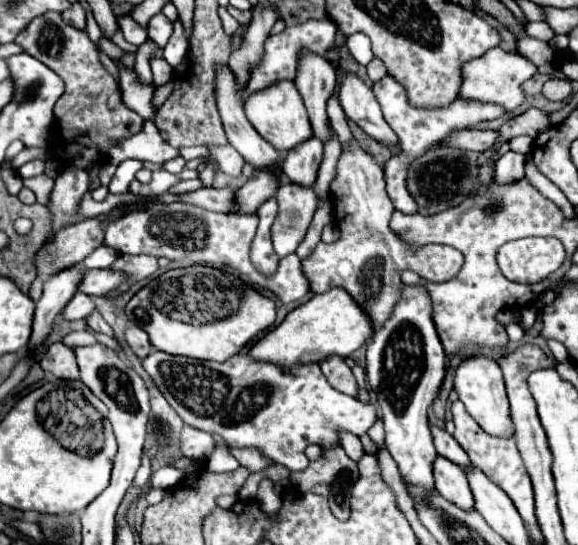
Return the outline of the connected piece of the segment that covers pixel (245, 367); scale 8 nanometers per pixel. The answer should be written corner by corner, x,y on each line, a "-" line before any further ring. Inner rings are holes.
155,350
143,358
143,368
185,424
207,434
221,434
229,448
257,448
265,458
291,472
309,466
305,456
309,444
339,446
339,432
361,436
377,420
377,408
371,402
337,392
323,376
319,364
287,370
257,362
247,354
213,362

